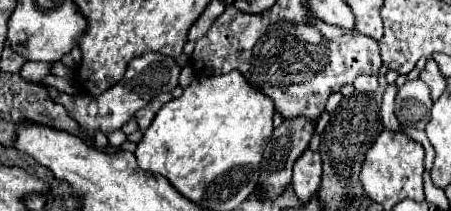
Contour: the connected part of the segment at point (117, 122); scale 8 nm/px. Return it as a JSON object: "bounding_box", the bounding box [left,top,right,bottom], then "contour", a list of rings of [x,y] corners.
{"bounding_box":[48,52,180,134],"contour":[[[146,52],[138,58],[134,58],[128,64],[128,70],[124,74],[124,78],[112,86],[110,90],[106,90],[100,96],[70,96],[64,94],[52,86],[48,86],[48,92],[52,94],[52,98],[62,104],[68,112],[72,112],[72,116],[76,118],[76,122],[80,126],[84,126],[86,134],[94,134],[96,130],[102,130],[104,134],[120,130],[134,114],[136,110],[140,110],[142,106],[146,106],[152,98],[156,98],[162,92],[172,92],[178,86],[178,76],[180,76],[180,66],[176,64],[174,58],[158,54],[158,52]]]}

